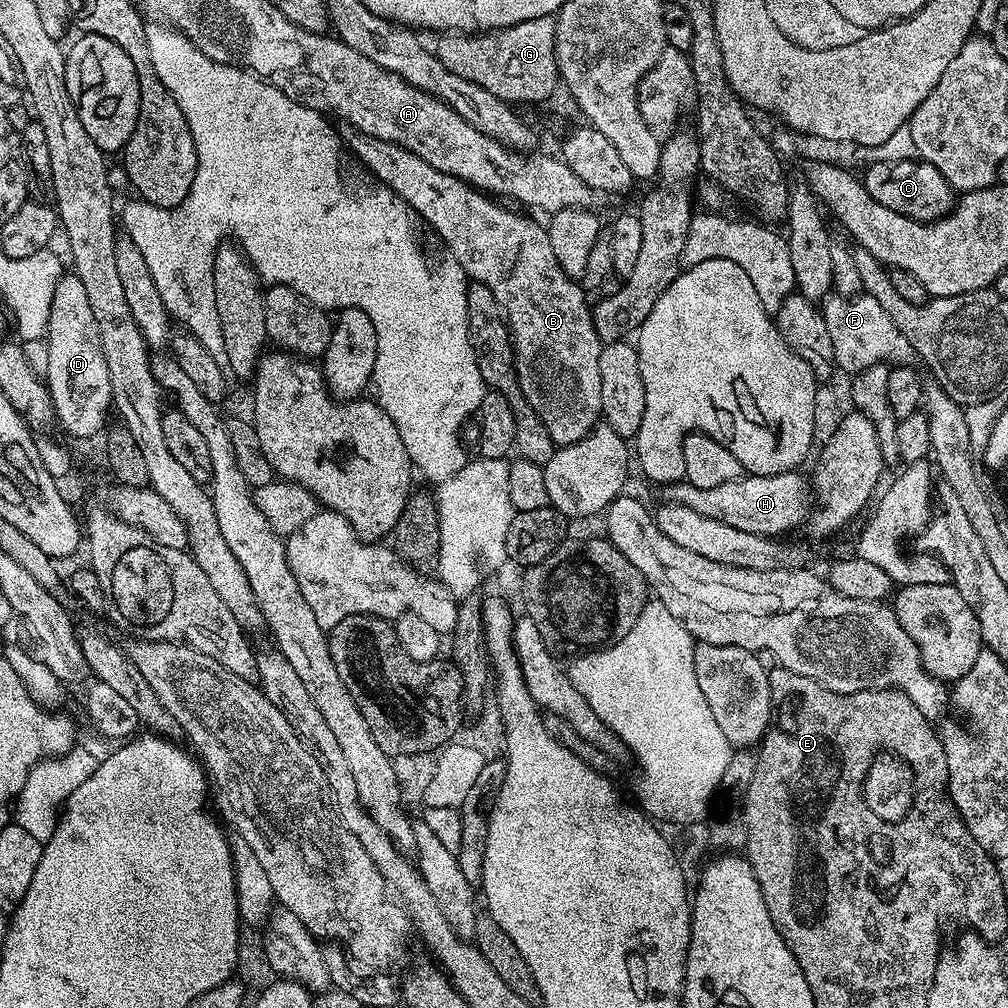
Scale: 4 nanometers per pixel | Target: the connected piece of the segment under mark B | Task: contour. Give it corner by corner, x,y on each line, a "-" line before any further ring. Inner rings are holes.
345,123
339,125
338,135
347,151
349,148
380,179
379,183
383,187
390,189
393,196
400,197
419,219
421,216
444,239
445,246
452,251
451,259
461,264
469,281
485,284
490,294
494,294
512,334
516,377
522,386
522,394
526,394
526,400
530,402
534,414
542,418
542,426
550,430
552,441
563,446
590,435
602,420
602,374
598,374
602,341
594,326
593,305
590,300
588,304
589,293
564,272
558,258
554,256
547,227
543,223
535,224
534,221
495,204
500,202
491,195
450,174
434,170
434,166
422,162
418,154
410,154
410,150
394,142
382,142
382,138
362,134
354,126

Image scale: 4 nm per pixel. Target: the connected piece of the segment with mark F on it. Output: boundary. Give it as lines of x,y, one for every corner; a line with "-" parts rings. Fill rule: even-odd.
832,294
823,301
822,311
826,330
830,334
830,346
834,346
834,365
847,374
855,374
875,364
908,366
913,363
914,353
910,342
894,326
894,318
882,310
873,296
840,296

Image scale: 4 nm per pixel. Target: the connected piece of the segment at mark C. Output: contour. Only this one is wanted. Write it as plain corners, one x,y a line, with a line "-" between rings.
919,159
891,162
880,160
877,164
867,165
863,170
862,179
870,198
874,198
874,202
882,202
882,206
889,210
894,210
894,214
902,214
911,220
940,220
952,211
958,199
950,182
942,178
940,171

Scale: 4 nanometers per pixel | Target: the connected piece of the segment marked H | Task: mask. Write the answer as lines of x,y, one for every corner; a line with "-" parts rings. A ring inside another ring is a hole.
799,471
769,476
745,474
734,482
710,486
710,490
702,490
687,482
666,484
662,488
663,499
670,504
690,506
690,510
698,510
698,514
726,522
726,526
734,526
737,530
746,530
746,534
780,538
788,534
784,532
794,531
803,520
805,523
814,507
814,493
809,477
800,475

